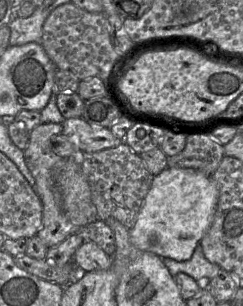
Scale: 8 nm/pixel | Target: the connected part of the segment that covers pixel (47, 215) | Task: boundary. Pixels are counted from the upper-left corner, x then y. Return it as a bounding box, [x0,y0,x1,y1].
[24,123,83,247]

